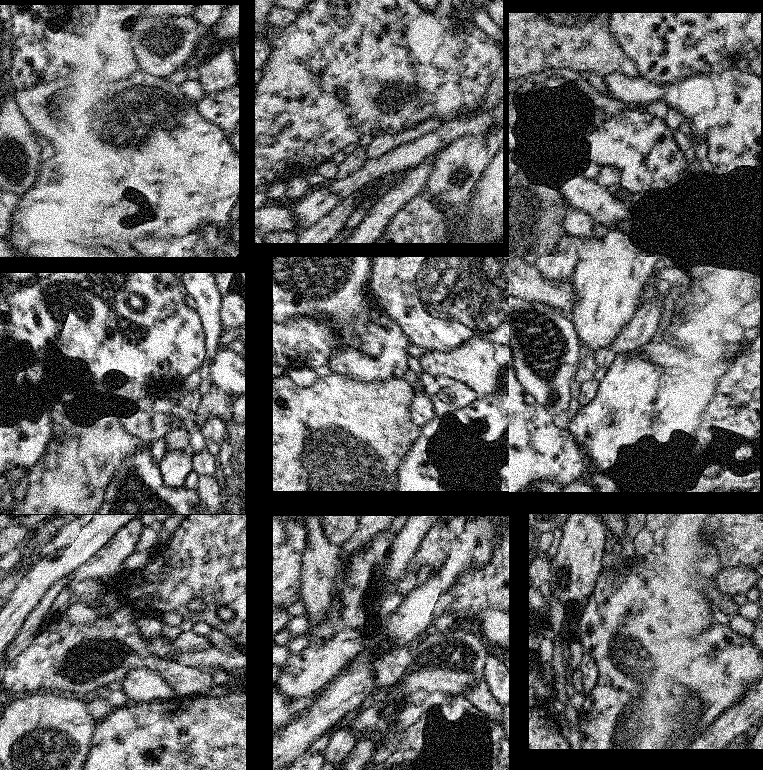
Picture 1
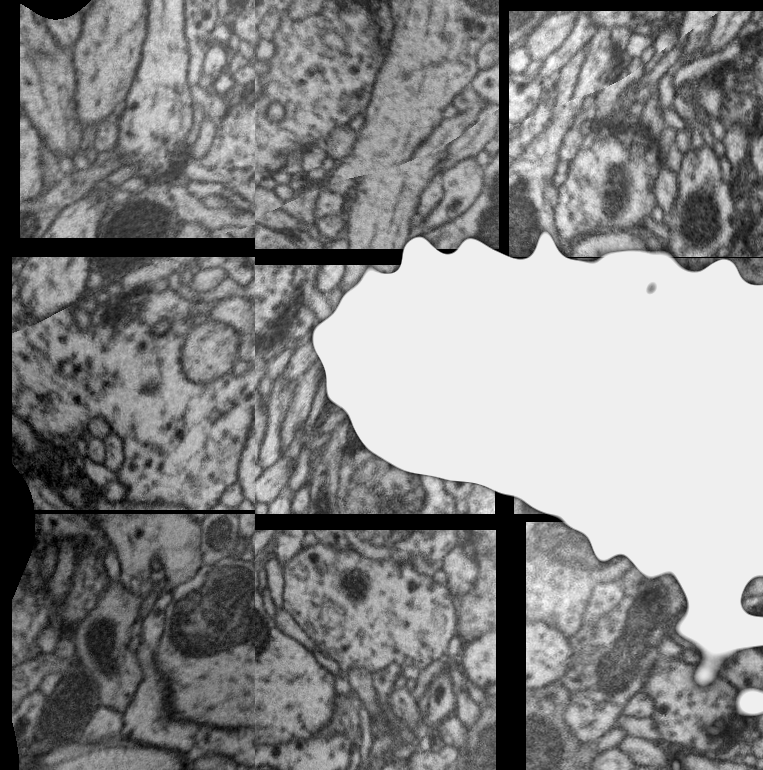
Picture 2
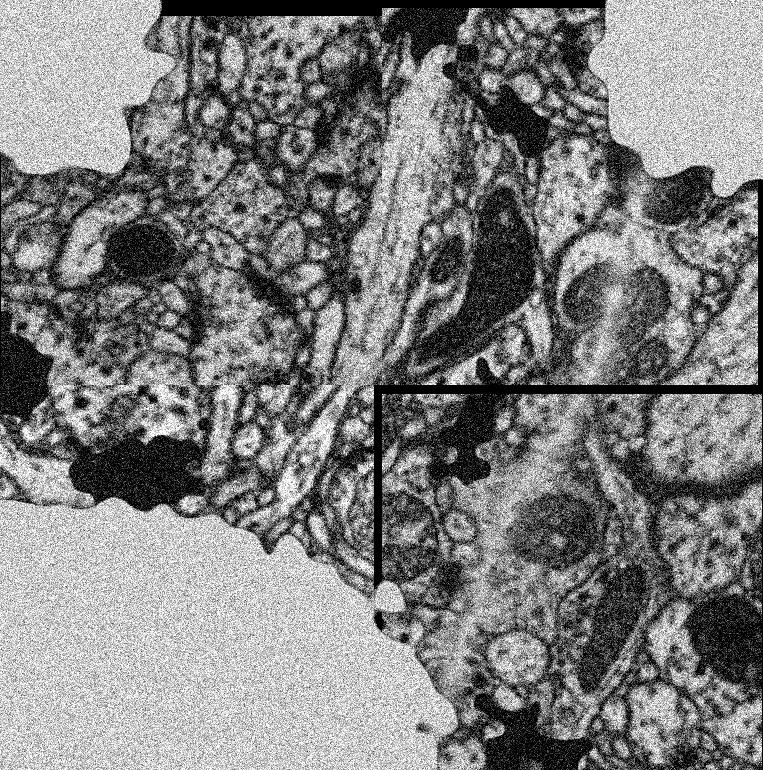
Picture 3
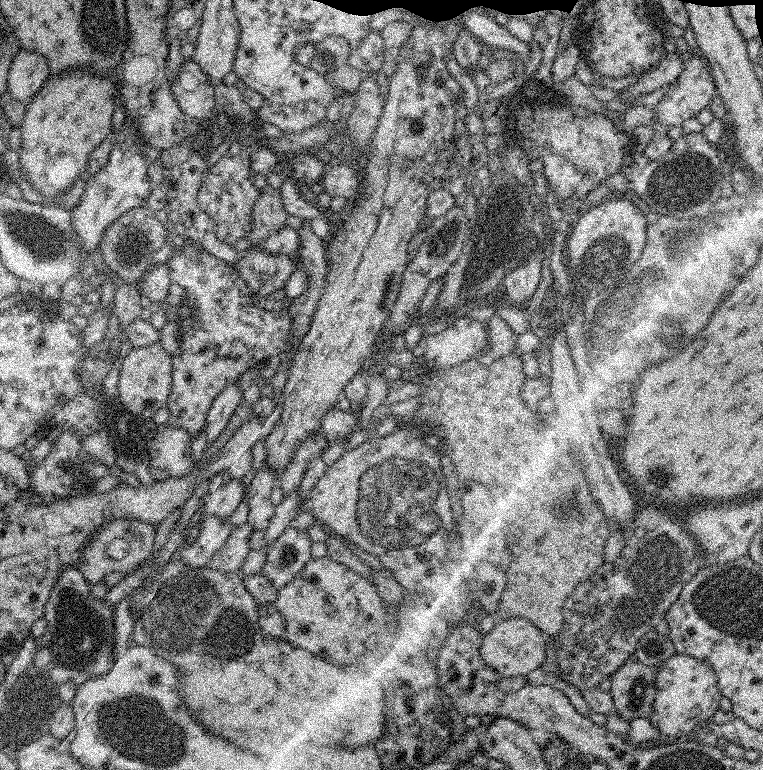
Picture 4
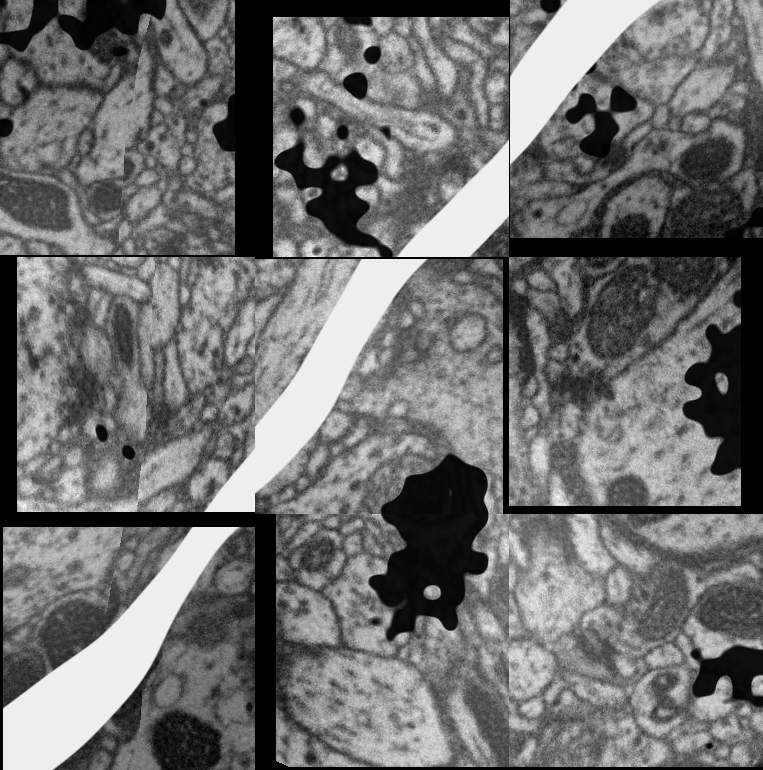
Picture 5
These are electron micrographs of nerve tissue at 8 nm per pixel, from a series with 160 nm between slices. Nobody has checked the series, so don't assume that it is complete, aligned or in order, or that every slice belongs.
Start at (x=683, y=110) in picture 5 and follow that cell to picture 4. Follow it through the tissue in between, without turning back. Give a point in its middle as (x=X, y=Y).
(x=694, y=89)

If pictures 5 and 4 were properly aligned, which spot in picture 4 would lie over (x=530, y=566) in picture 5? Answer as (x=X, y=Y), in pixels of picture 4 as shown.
(x=521, y=557)

